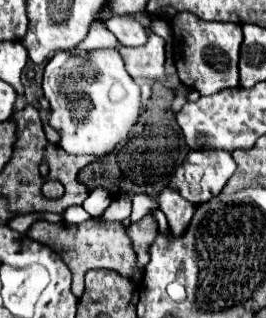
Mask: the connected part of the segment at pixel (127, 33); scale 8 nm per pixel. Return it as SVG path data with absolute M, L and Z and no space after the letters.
M114 16L106 26L122 46L142 46L148 40L148 30L138 20L120 20L120 16Z

